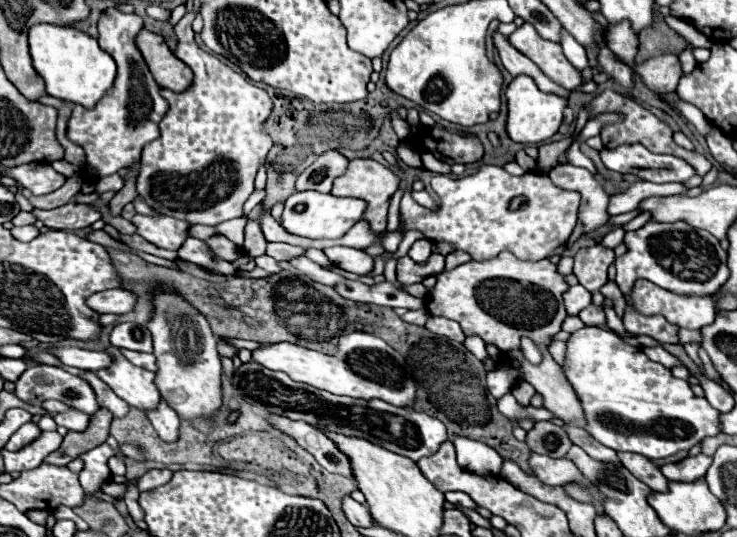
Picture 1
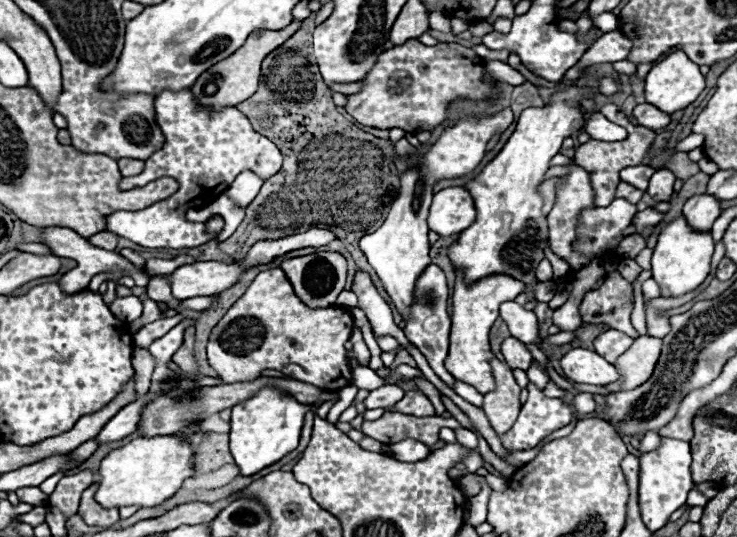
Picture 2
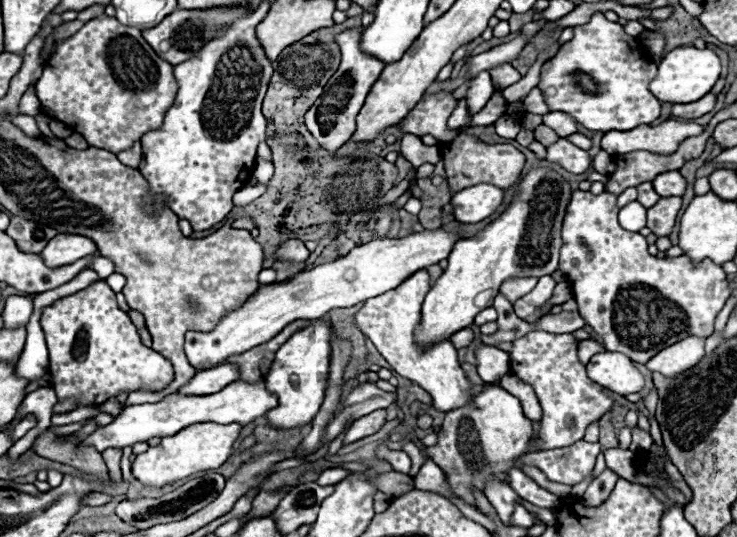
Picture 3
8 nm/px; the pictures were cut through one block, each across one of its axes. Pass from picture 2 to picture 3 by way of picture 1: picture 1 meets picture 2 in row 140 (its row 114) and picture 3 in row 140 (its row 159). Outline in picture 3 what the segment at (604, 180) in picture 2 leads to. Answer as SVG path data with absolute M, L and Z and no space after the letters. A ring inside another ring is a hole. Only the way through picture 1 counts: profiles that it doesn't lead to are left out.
M714 122L708 124L708 128L700 134L700 136L694 136L694 138L686 138L680 142L678 150L664 156L664 154L654 154L654 152L648 152L648 150L636 150L636 152L630 152L630 154L616 154L612 156L614 164L616 164L616 170L612 174L608 174L608 182L606 182L606 192L610 194L622 194L626 188L630 186L638 186L640 182L650 182L652 176L660 174L660 172L670 172L670 170L680 170L688 160L692 158L698 158L706 146L706 140L712 136L712 130L714 130Z

